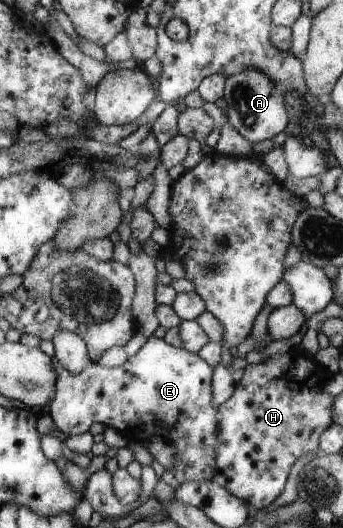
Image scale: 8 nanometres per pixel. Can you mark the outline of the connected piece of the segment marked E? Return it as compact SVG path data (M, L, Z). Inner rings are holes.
M151 335L135 355L118 367L90 362L79 374L71 374L63 366L58 366L57 391L48 414L57 429L70 437L89 432L93 424L103 424L106 428L121 432L129 441L144 446L155 436L164 439L175 447L177 454L173 465L165 469L160 478L173 488L183 482L212 481L215 472L215 432L219 430L219 408L213 404L212 376L213 368L198 353L175 348L164 339Z

